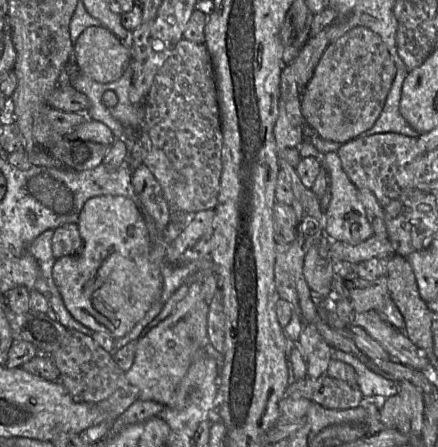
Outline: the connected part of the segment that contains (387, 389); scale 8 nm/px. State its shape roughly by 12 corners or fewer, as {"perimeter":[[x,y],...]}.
{"perimeter":[[332,347],[331,358],[354,368],[364,400],[384,402],[400,382],[382,377],[349,353]]}

